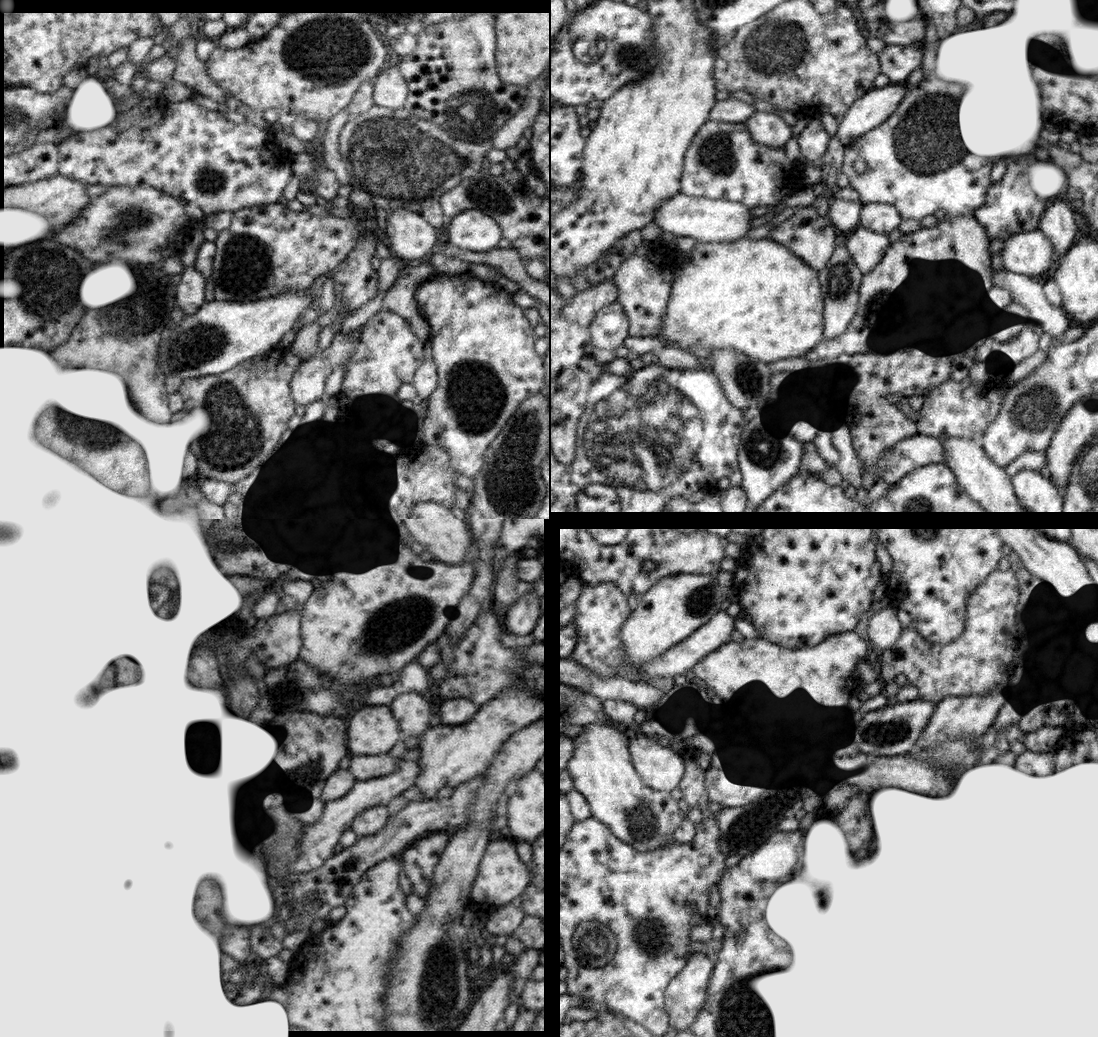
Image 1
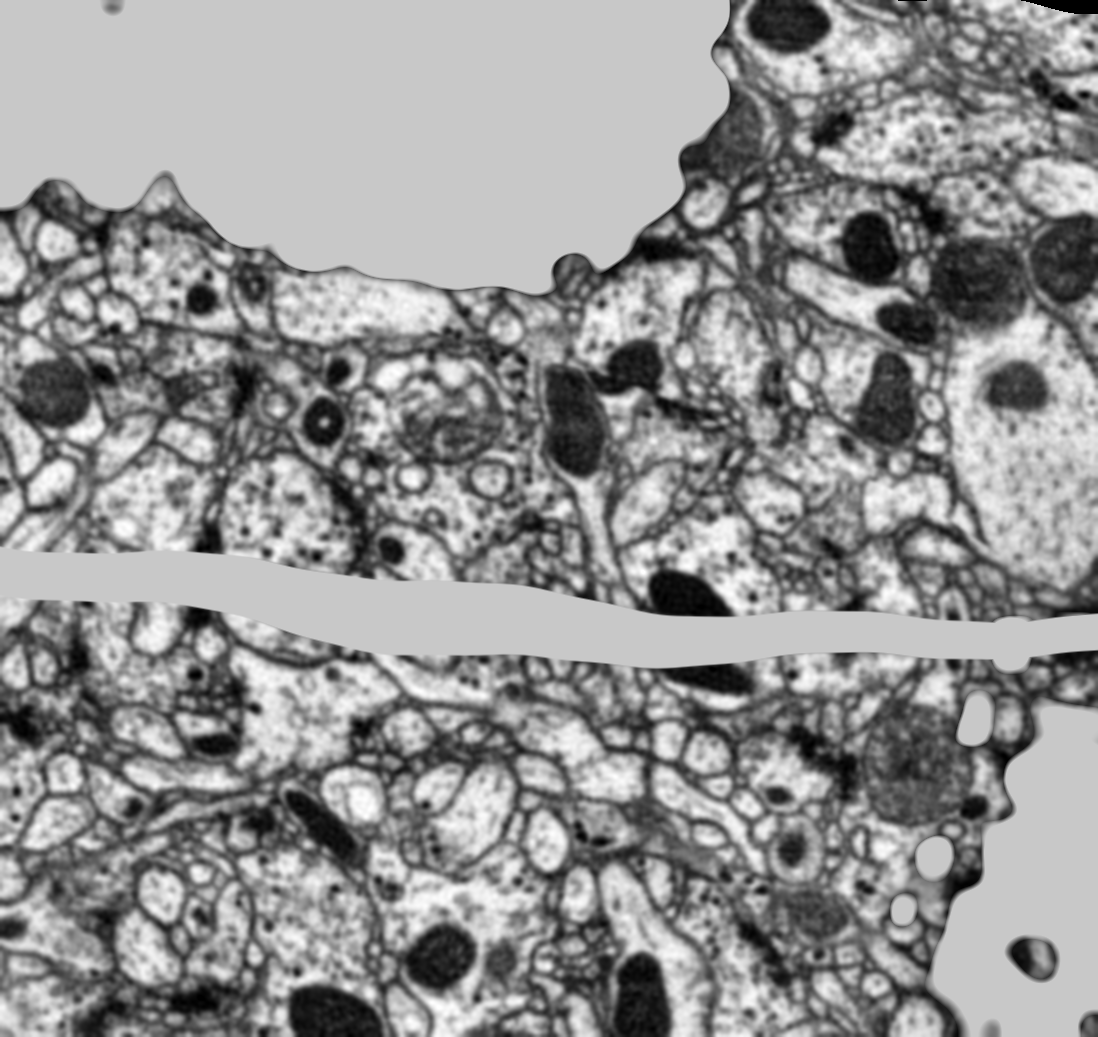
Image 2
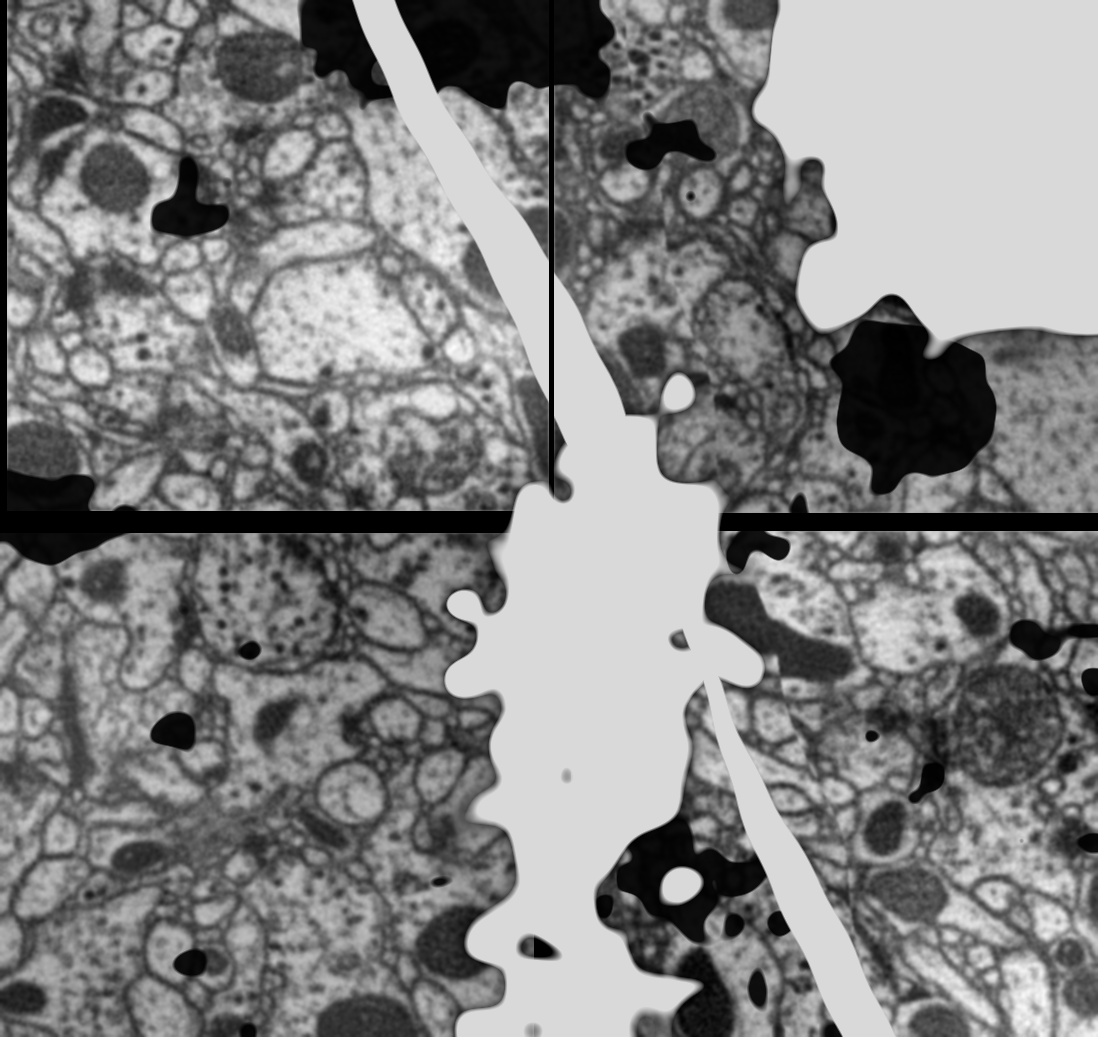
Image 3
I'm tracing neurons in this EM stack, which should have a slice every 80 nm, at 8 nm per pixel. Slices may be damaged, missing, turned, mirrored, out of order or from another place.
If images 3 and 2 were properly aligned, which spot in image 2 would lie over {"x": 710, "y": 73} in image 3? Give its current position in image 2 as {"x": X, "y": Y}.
{"x": 735, "y": 80}

